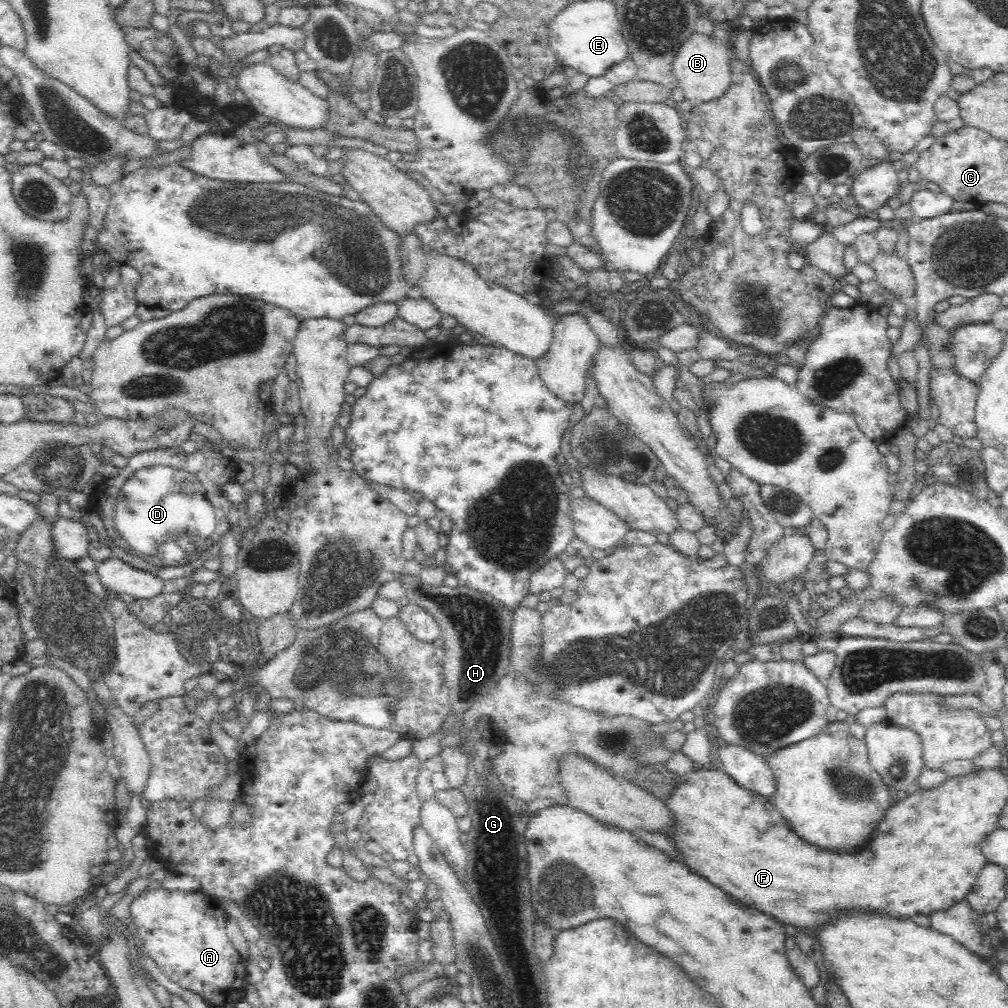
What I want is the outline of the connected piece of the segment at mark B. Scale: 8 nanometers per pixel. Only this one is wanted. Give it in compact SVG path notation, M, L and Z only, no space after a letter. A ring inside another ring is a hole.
M694 33L681 46L672 62L673 76L678 80L678 87L682 89L684 98L692 100L694 104L715 101L728 92L731 85L732 50L727 38L722 34L706 36Z

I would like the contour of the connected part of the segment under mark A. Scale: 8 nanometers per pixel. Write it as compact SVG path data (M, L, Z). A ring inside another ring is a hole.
M146 889L132 901L131 920L147 954L176 986L202 996L214 1006L240 1002L248 986L248 968L226 935L229 917L216 898L201 890Z

